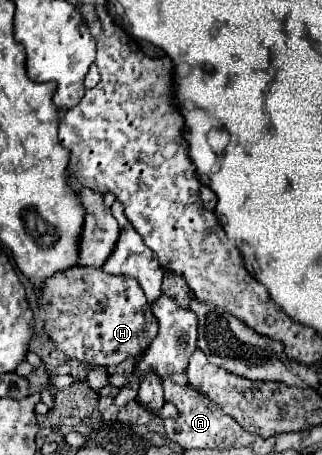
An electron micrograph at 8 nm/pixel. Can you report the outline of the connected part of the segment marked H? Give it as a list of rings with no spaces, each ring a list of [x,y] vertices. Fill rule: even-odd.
[[[73,266],[53,274],[43,282],[41,308],[45,310],[45,334],[49,340],[69,358],[93,366],[117,366],[129,358],[135,358],[157,336],[157,320],[139,284],[125,276],[109,276],[101,268]]]

